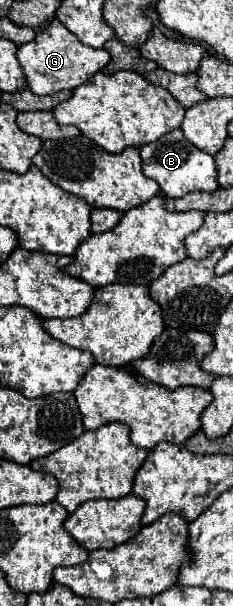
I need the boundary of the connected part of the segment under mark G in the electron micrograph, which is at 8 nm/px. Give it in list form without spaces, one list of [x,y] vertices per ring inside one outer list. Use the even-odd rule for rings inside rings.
[[[55,19],[45,31],[39,31],[31,43],[19,47],[17,59],[25,71],[29,89],[37,95],[51,95],[63,89],[75,89],[85,83],[91,75],[95,75],[109,63],[109,53],[105,49],[91,49],[89,45],[83,45],[69,29],[65,29]]]

